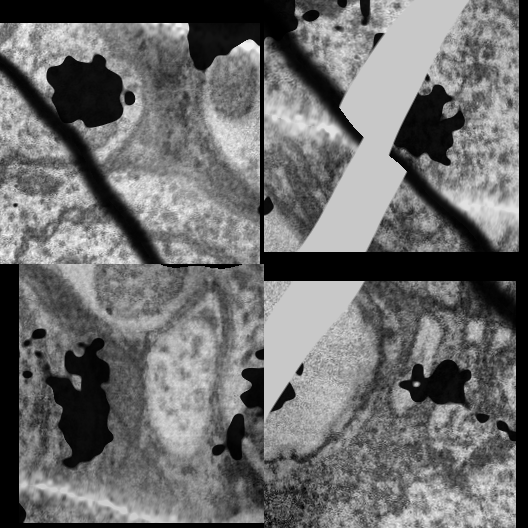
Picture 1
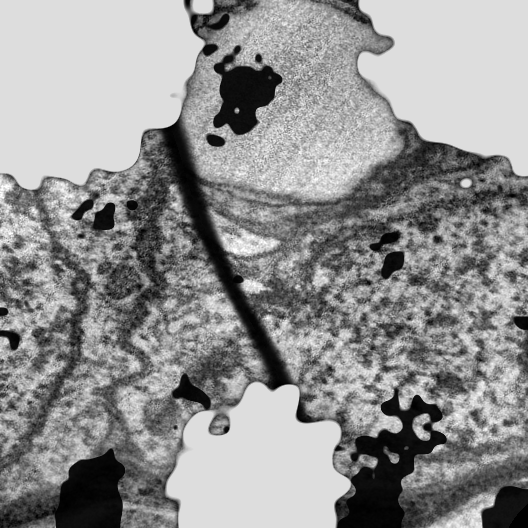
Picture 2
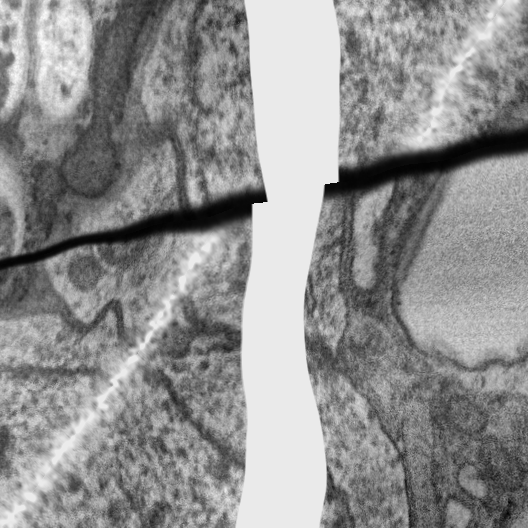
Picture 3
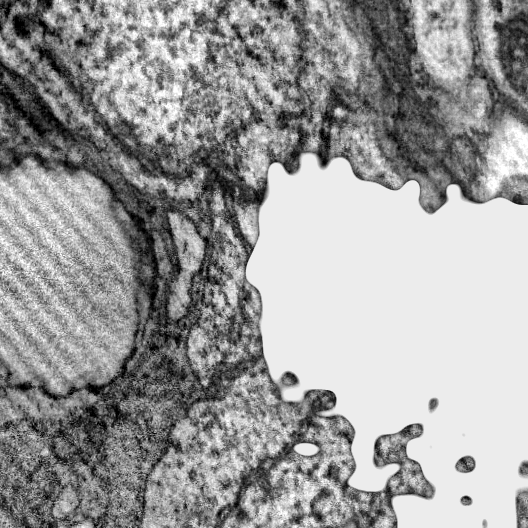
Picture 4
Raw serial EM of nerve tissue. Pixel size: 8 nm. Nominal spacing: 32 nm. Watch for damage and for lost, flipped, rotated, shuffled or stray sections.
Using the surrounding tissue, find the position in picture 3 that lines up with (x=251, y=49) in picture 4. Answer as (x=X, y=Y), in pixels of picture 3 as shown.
(x=238, y=74)

